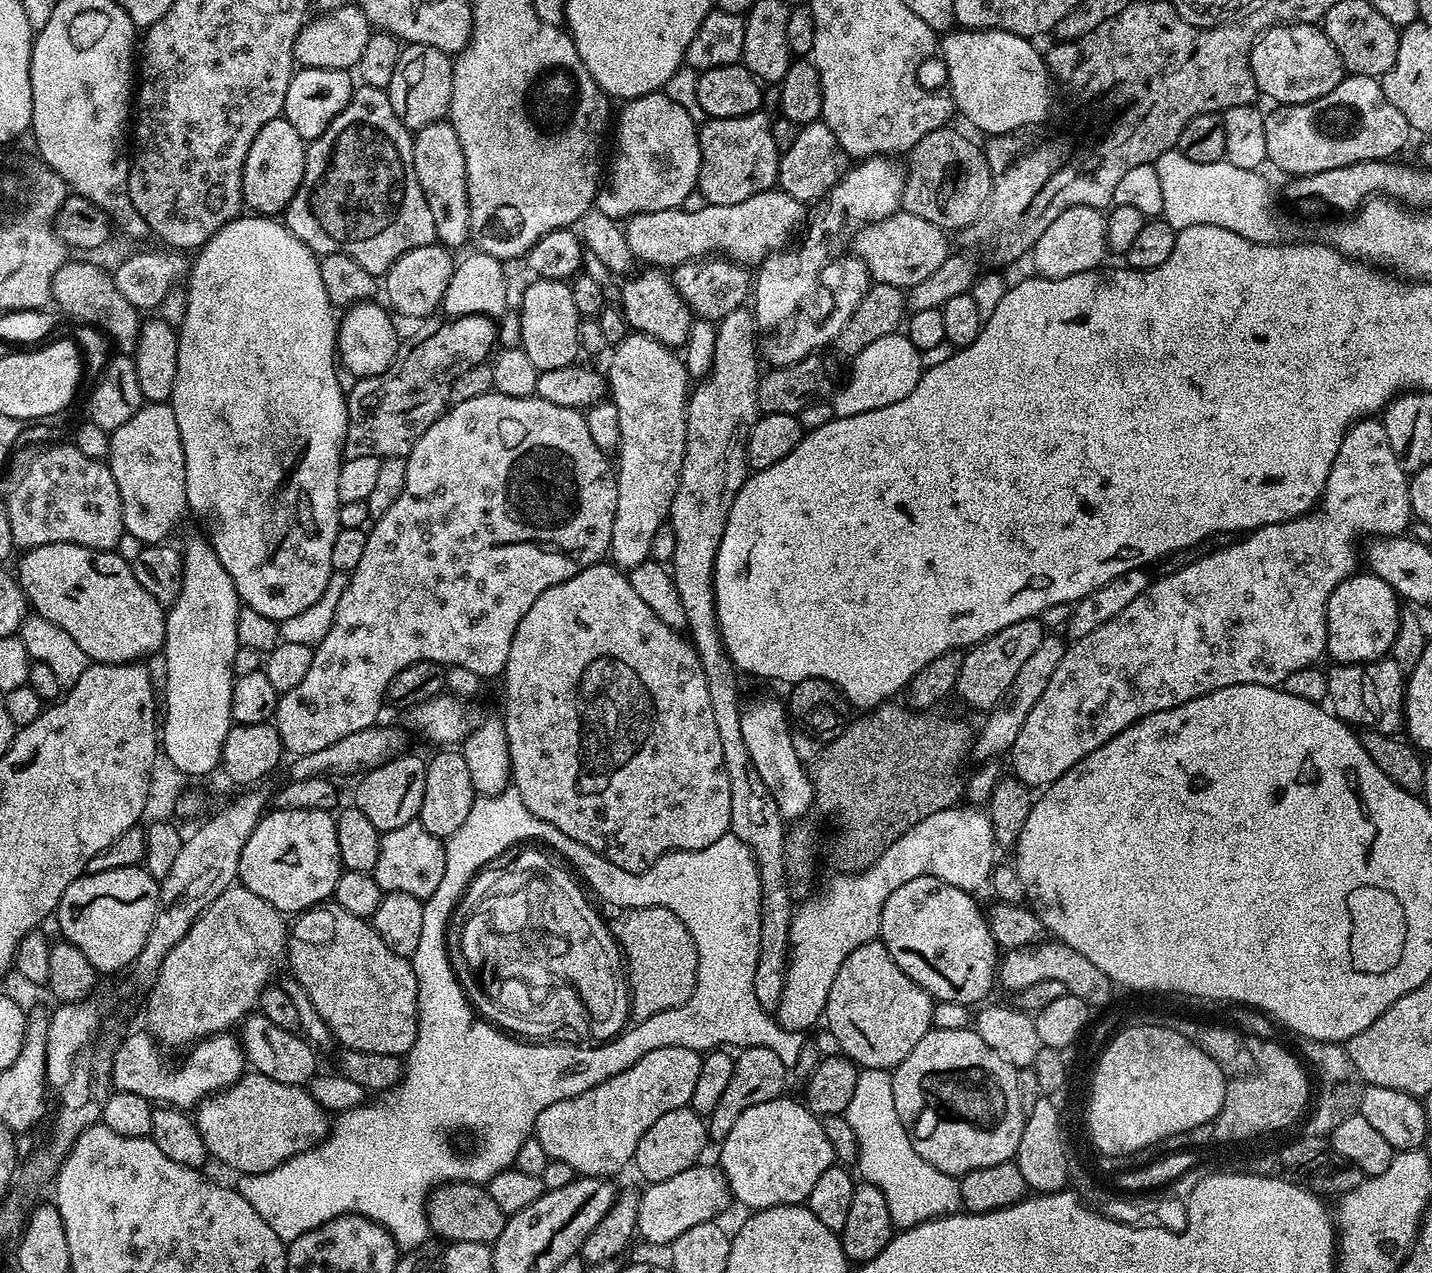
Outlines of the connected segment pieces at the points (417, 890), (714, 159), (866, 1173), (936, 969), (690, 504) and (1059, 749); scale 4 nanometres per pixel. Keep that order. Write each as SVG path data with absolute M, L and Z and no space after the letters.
M418 822L398 826L398 830L390 830L380 837L378 862L374 875L378 886L384 892L401 892L416 896L422 902L438 890L438 882L442 882L444 873L445 845L441 837L430 834Z
M767 111L751 112L742 118L708 118L699 125L698 131L700 173L696 187L710 204L734 206L754 194L777 187L780 152L774 146L772 120Z
M866 1068L861 1071L846 1115L850 1130L854 1130L858 1138L859 1179L882 1190L890 1218L897 1229L913 1228L961 1207L957 1177L930 1166L930 1162L923 1160L918 1150L914 1150L909 1129L898 1118L894 1106L892 1072L889 1069Z
M923 876L922 878L914 878L910 882L906 882L906 886L898 886L898 890L894 890L894 894L890 894L890 898L886 898L886 902L882 906L879 939L884 942L884 952L887 953L887 955L892 955L892 957L890 957L891 963L899 968L901 972L905 972L919 988L924 988L928 991L928 994L932 997L933 1001L939 1002L945 1000L946 1002L958 1002L959 1004L976 1006L985 999L983 996L991 990L992 984L994 988L994 985L997 983L998 945L996 939L992 937L992 931L988 925L985 909L983 907L980 909L979 906L976 905L976 899L977 897L973 895L973 893L958 890L958 886L950 886L946 882L942 882L933 876Z
M748 306L730 310L730 314L723 316L716 324L714 362L707 376L691 389L688 398L688 412L684 415L686 450L682 458L682 470L676 493L668 511L668 520L674 526L674 558L670 561L672 581L674 586L678 586L678 598L682 598L682 607L686 609L687 635L690 637L692 647L696 649L698 658L702 662L702 670L706 674L706 690L710 690L710 710L714 710L714 727L718 729L718 742L722 742L724 769L730 778L730 822L732 823L730 832L752 852L760 875L760 937L758 962L754 966L754 998L758 998L765 1012L772 1014L776 1012L778 1002L782 998L784 980L788 977L790 955L788 939L794 911L792 892L788 889L790 881L786 863L786 819L779 812L774 795L770 794L770 790L762 782L761 775L758 774L757 767L754 766L750 753L746 750L745 739L742 738L739 717L742 697L740 698L740 684L736 681L738 669L728 657L720 637L720 627L716 624L716 598L712 591L712 575L716 573L716 555L718 546L722 542L722 534L726 530L728 515L734 506L734 498L738 490L742 490L745 480L750 475L748 435L761 415L758 406L758 380L762 372L761 369L756 369L756 356L758 360L756 332L758 333L756 317Z
M1376 418L1357 420L1348 433L1342 438L1342 446L1338 446L1338 454L1334 458L1334 466L1330 466L1330 474L1326 478L1324 495L1317 507L1305 516L1296 516L1293 520L1287 520L1281 524L1267 524L1249 532L1243 538L1231 542L1225 548L1218 549L1214 554L1202 556L1190 566L1178 570L1169 576L1160 576L1149 583L1148 588L1118 618L1110 618L1106 626L1098 626L1098 630L1086 634L1086 638L1078 638L1071 641L1065 647L1062 654L1062 662L1058 662L1058 670L1050 677L1050 686L1042 693L1042 698L1034 702L1034 710L1022 722L1022 730L1018 730L1018 738L1014 742L1010 759L1012 759L1011 771L1016 779L1027 784L1029 789L1043 790L1049 784L1060 780L1070 766L1082 762L1086 754L1098 750L1110 738L1122 734L1134 722L1142 717L1149 716L1162 710L1170 710L1174 706L1182 706L1182 702L1190 702L1194 698L1202 698L1202 694L1210 694L1214 690L1222 690L1226 686L1238 686L1239 684L1261 684L1262 686L1283 685L1288 675L1294 674L1294 670L1313 667L1321 655L1325 655L1328 647L1328 635L1326 634L1326 606L1330 602L1330 594L1339 586L1347 576L1353 575L1356 568L1356 536L1364 535L1364 538L1383 538L1386 536L1398 536L1409 531L1414 517L1410 506L1410 494L1408 493L1409 473L1398 466L1398 458L1394 458L1394 446L1390 446L1390 438L1386 438L1386 430L1383 423Z

